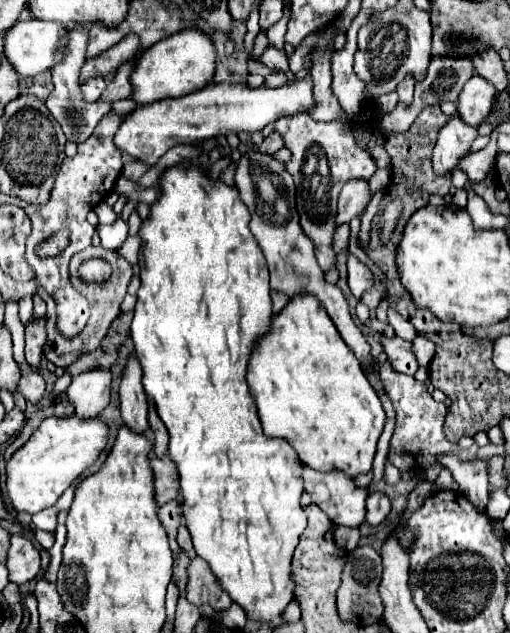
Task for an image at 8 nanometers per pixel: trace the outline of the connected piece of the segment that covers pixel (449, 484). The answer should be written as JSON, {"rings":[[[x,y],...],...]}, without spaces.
{"rings":[[[442,466],[442,472],[440,472],[438,480],[436,480],[436,488],[438,488],[438,490],[458,490],[456,480],[452,478],[450,470],[448,470],[448,468],[444,468],[444,466]]]}

